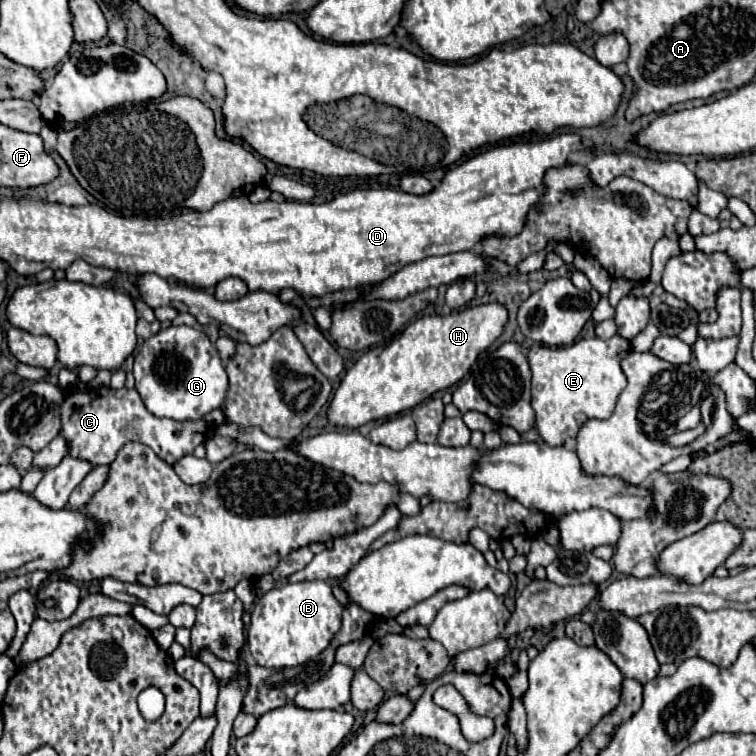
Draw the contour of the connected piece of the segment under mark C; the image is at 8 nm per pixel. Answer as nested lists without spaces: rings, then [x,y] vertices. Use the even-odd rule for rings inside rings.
[[[77,387],[63,389],[65,397],[61,401],[61,431],[59,435],[67,441],[69,454],[76,459],[89,461],[95,465],[109,465],[115,459],[115,453],[127,441],[139,441],[151,447],[168,464],[173,465],[179,457],[193,453],[197,445],[207,441],[213,435],[213,425],[203,419],[197,421],[173,421],[151,415],[139,393],[135,389],[87,389],[79,391]]]

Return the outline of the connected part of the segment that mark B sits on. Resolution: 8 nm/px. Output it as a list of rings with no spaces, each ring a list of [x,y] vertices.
[[[327,581],[285,583],[261,595],[251,613],[247,647],[261,667],[285,669],[297,667],[317,657],[341,627],[341,605],[331,593]]]

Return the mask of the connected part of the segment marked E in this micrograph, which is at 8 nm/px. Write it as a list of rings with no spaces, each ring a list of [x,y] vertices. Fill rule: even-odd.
[[[615,335],[607,341],[603,341],[599,337],[591,337],[591,339],[575,341],[573,345],[550,347],[535,343],[531,347],[527,359],[529,359],[531,371],[533,371],[531,395],[533,395],[533,409],[537,415],[535,425],[537,425],[539,435],[545,439],[547,445],[553,445],[553,447],[563,445],[565,439],[577,437],[577,431],[581,427],[581,421],[577,421],[577,415],[581,415],[583,419],[607,419],[607,417],[611,417],[619,393],[627,385],[627,377],[621,369],[621,361],[629,353],[631,353],[629,341],[619,337],[619,335]]]

